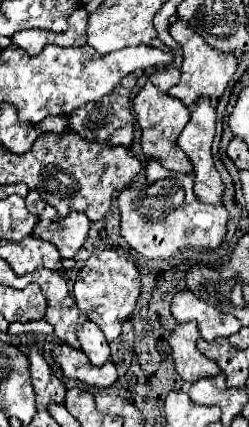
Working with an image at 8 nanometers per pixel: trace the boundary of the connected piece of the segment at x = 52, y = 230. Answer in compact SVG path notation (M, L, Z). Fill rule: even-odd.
M35 190L29 192L25 202L29 204L29 212L41 218L37 228L33 228L33 236L53 242L63 258L73 258L87 238L91 224L87 216L83 212L69 212L67 216L59 216L59 212L43 202Z

